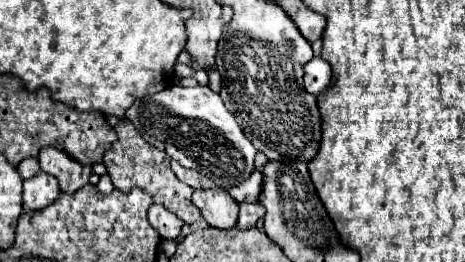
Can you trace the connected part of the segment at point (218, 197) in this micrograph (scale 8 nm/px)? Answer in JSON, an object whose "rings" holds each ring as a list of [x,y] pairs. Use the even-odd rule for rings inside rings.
{"rings":[[[199,190],[193,192],[193,204],[201,210],[209,226],[233,228],[237,224],[239,204],[231,200],[225,190]]]}

